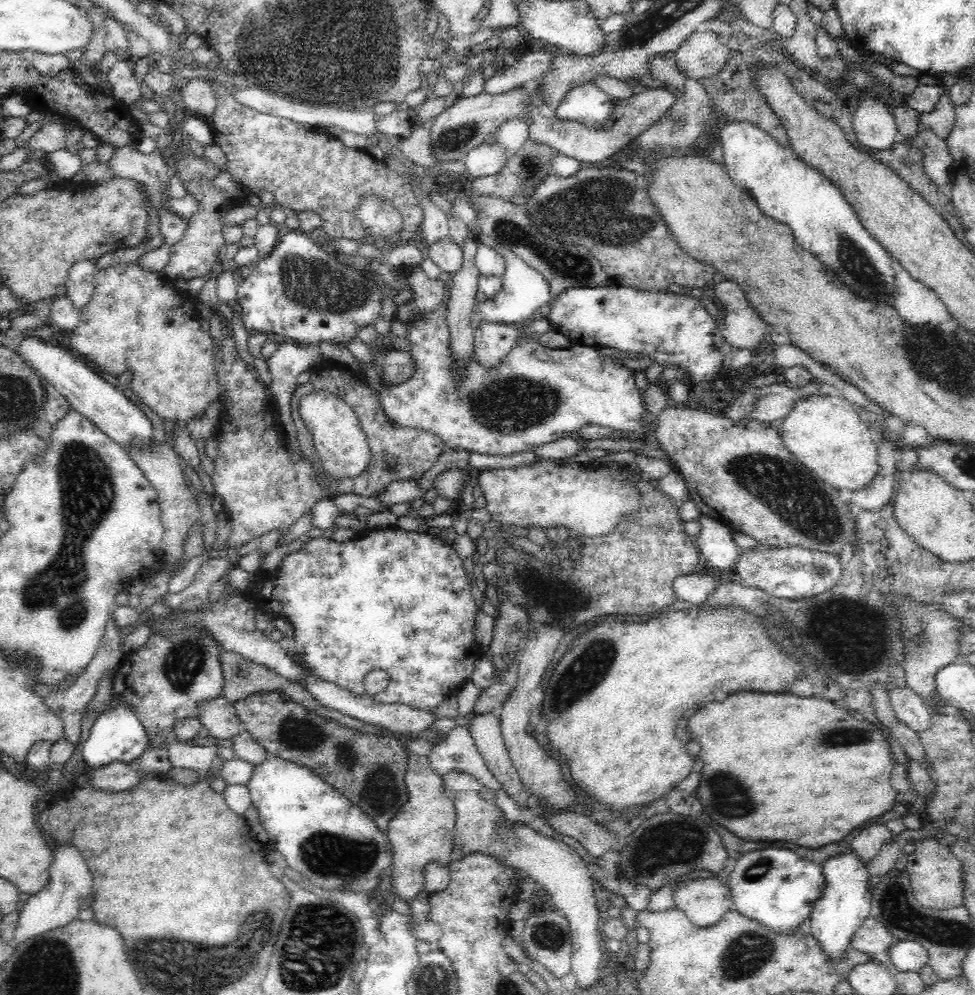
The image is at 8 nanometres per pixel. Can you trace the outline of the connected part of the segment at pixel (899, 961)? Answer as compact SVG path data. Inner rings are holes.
M895 940L887 948L888 963L893 970L917 973L928 962L928 953L913 940Z

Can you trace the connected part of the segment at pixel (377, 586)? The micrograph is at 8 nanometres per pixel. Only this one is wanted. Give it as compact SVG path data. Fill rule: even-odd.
M398 528L374 529L368 536L350 542L334 542L323 536L310 540L304 544L298 552L288 554L282 560L282 564L273 572L263 572L261 569L254 573L254 582L244 593L255 608L263 612L273 613L275 617L284 617L290 622L294 629L294 640L297 654L300 654L302 662L306 664L309 672L318 679L334 683L357 695L366 694L364 678L372 670L384 670L390 676L389 685L374 696L377 703L385 705L406 705L423 711L432 711L441 704L450 694L467 679L471 679L476 660L484 653L480 646L474 642L474 623L479 607L476 605L470 592L469 576L464 571L463 560L458 556L450 542L443 539L432 538L432 534L421 534L406 532Z

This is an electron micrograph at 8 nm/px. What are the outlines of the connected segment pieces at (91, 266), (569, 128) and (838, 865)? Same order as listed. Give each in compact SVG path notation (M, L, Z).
M80 260L72 264L65 283L66 294L72 299L76 309L82 309L91 298L94 290L93 280L98 272L97 260Z
M642 89L627 100L614 102L614 109L610 109L608 121L602 126L586 126L578 121L560 120L558 116L544 116L541 109L533 105L528 109L533 122L528 127L527 140L546 145L552 151L580 162L602 162L656 124L674 102L675 97L666 89Z
M850 848L842 856L836 856L823 862L824 890L822 896L815 900L811 915L811 933L820 943L821 950L829 955L830 962L839 962L847 951L852 935L860 928L860 924L870 916L871 891L868 869L861 862L855 851Z

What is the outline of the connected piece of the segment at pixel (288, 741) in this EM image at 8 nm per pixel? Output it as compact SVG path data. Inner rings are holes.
M258 692L234 702L235 711L244 730L248 731L266 752L308 767L324 782L357 804L382 832L408 799L404 775L408 754L401 742L386 732L368 733L353 730L327 716L308 710L285 692Z

